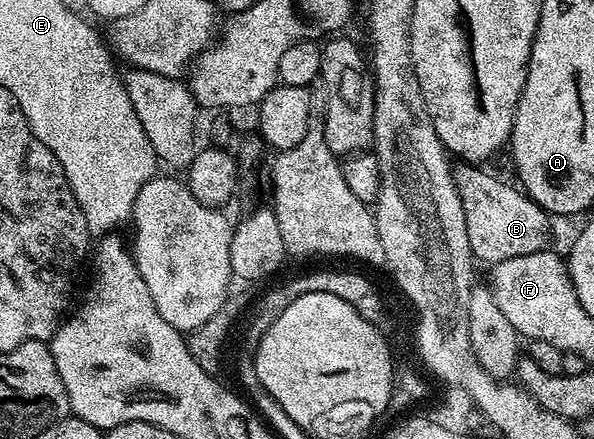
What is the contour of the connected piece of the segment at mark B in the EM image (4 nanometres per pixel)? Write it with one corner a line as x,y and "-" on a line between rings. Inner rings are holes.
457,162
452,168
452,179
462,201
466,220
466,235
473,258
493,265
504,260
541,252
548,237
549,216
523,190
486,173
473,162

